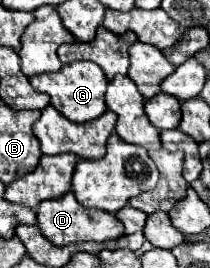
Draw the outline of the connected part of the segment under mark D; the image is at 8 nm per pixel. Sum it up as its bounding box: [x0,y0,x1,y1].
[37,191,123,245]

